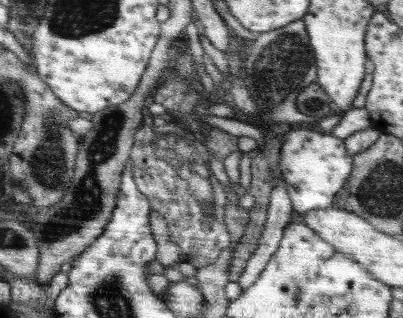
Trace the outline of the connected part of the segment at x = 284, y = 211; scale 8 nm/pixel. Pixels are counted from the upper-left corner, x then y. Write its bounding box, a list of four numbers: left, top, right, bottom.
[237,175,294,290]

